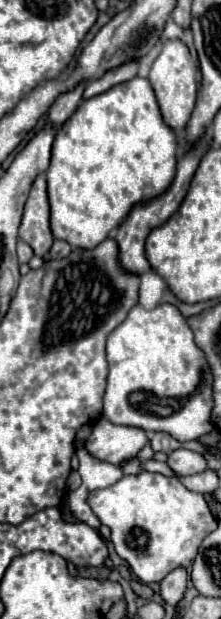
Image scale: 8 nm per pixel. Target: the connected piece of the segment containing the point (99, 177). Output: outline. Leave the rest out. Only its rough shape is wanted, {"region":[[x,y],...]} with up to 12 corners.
{"region":[[148,79],[86,99],[46,171],[50,229],[94,249],[170,187]]}

